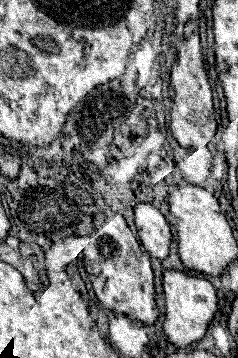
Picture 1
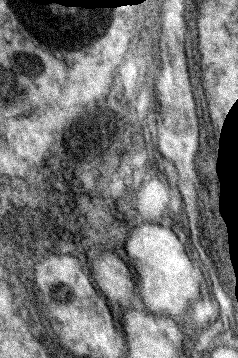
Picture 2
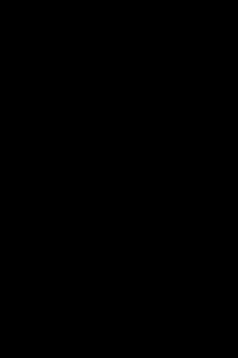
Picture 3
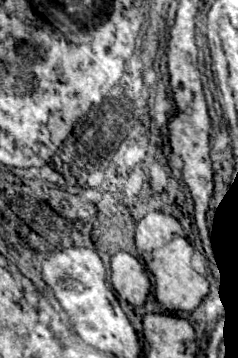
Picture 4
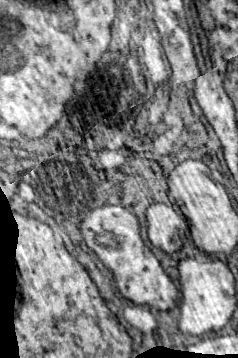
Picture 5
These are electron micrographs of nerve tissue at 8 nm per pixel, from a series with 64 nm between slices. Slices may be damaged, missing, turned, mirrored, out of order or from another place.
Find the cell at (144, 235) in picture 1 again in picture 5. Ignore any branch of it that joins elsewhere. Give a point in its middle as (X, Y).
(167, 229)

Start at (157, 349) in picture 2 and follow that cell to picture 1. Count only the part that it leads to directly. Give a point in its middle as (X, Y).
(191, 301)

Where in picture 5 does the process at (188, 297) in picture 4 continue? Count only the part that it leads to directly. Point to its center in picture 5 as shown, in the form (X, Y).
(215, 228)

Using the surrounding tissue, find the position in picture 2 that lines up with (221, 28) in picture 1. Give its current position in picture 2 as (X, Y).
(205, 36)

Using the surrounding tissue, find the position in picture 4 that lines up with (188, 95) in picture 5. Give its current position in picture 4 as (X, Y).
(167, 149)

